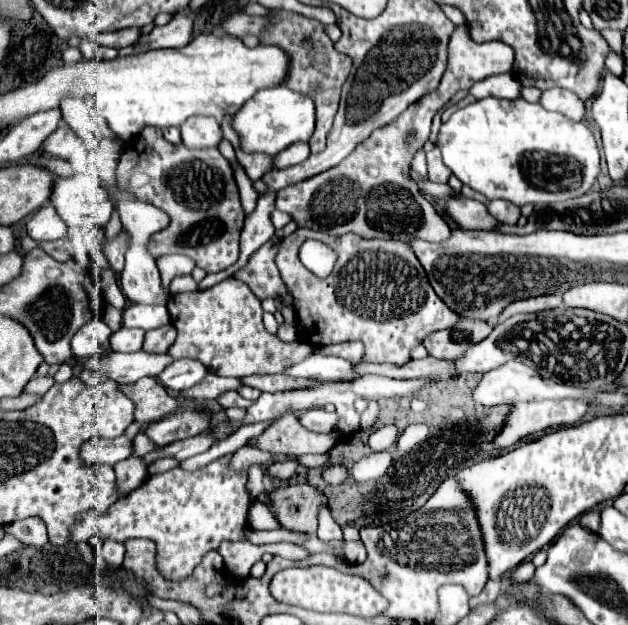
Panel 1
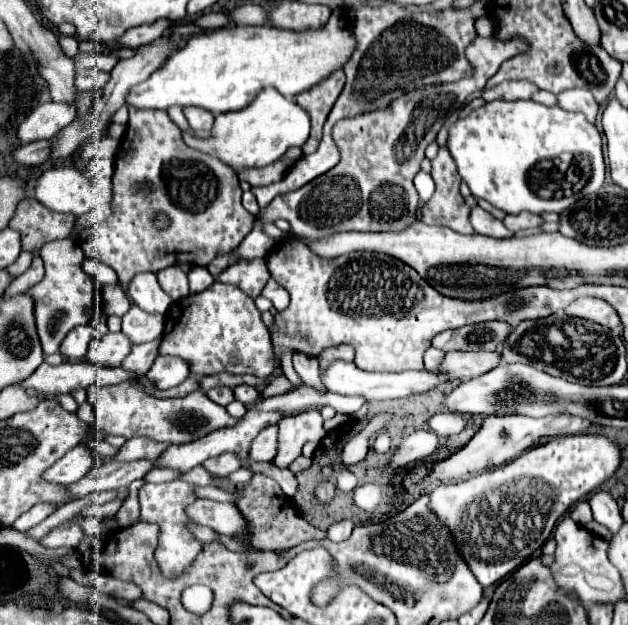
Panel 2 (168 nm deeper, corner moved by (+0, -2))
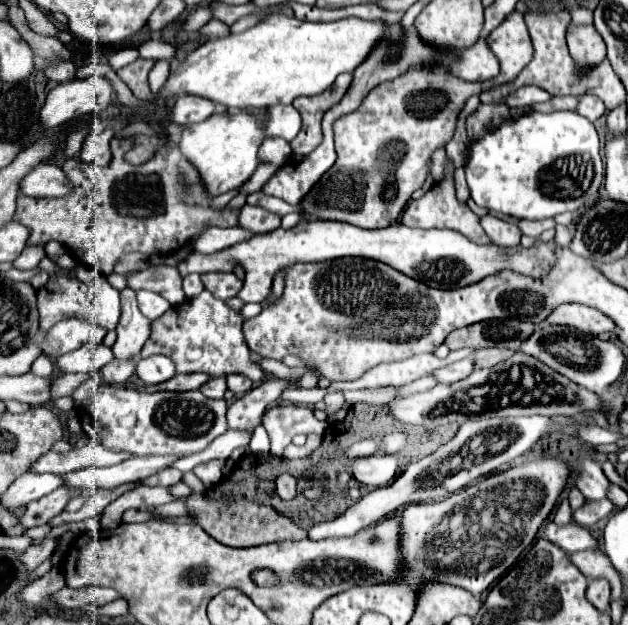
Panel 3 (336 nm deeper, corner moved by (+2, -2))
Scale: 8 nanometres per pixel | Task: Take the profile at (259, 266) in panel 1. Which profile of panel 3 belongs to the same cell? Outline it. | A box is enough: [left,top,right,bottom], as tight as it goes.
[202,272,242,300]

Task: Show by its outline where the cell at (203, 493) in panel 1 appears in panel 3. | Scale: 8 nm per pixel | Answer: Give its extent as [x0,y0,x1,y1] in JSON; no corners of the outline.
[20,540,56,572]

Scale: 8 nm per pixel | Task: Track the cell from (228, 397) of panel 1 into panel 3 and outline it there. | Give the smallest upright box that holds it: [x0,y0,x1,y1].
[200,376,226,398]

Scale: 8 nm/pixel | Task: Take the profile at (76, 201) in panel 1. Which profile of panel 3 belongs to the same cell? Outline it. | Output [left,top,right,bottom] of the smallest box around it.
[20,162,72,198]

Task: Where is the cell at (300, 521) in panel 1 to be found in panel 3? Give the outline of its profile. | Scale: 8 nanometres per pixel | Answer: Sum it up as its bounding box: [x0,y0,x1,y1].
[184,494,308,548]

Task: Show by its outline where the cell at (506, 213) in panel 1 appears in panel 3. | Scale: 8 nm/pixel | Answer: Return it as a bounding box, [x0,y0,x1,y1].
[518,218,556,238]

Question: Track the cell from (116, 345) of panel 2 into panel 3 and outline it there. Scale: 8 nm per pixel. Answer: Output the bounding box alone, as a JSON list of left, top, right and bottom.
[56,344,112,374]

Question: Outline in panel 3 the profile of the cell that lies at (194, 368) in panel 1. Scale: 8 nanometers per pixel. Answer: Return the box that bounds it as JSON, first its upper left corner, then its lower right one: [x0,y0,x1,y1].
[136,356,176,384]

